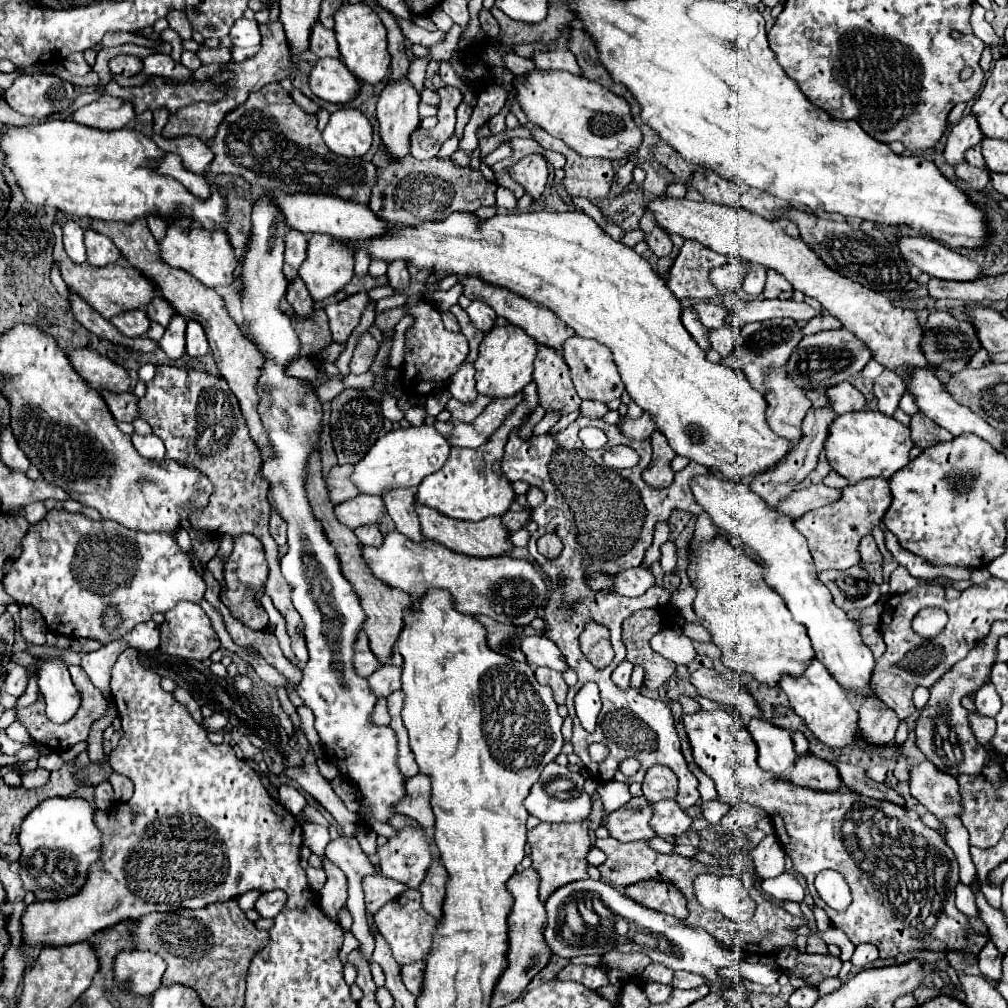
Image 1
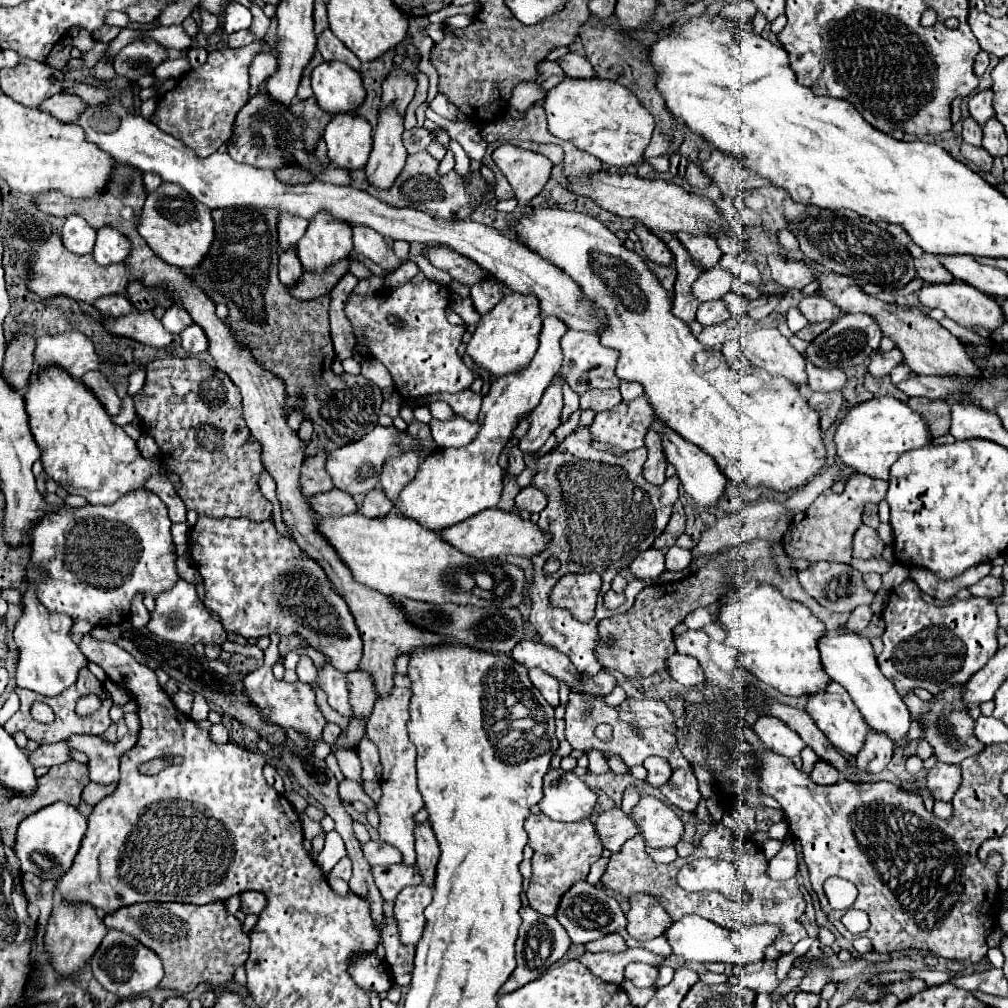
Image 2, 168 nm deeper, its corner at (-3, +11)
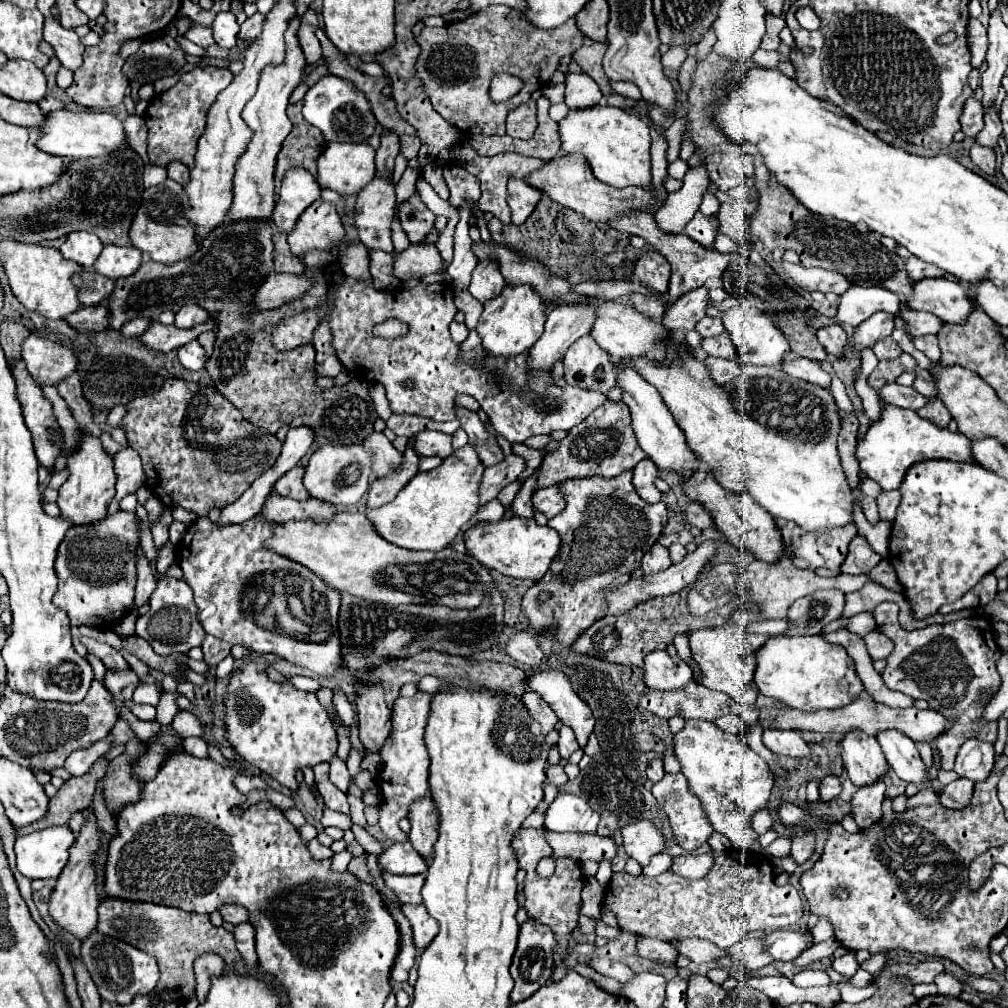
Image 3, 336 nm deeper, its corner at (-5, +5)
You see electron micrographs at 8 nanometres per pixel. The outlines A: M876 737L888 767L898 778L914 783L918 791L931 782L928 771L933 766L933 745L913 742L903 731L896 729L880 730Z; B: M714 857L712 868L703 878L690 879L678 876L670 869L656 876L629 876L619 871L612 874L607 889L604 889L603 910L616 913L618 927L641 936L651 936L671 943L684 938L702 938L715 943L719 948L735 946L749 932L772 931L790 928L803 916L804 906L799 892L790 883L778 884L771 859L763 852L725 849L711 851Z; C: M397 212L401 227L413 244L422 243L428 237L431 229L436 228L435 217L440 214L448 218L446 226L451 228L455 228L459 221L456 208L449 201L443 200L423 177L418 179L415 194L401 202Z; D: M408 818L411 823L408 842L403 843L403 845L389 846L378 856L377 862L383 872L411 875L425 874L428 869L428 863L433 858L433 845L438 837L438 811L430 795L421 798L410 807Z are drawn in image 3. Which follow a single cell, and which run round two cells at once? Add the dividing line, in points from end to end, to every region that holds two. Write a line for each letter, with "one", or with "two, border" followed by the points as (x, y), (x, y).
A: two, border (916, 743), (916, 749), (927, 771)
B: one
C: two, border (416, 190), (422, 201), (436, 215)
D: two, border (409, 841), (409, 844), (427, 863)

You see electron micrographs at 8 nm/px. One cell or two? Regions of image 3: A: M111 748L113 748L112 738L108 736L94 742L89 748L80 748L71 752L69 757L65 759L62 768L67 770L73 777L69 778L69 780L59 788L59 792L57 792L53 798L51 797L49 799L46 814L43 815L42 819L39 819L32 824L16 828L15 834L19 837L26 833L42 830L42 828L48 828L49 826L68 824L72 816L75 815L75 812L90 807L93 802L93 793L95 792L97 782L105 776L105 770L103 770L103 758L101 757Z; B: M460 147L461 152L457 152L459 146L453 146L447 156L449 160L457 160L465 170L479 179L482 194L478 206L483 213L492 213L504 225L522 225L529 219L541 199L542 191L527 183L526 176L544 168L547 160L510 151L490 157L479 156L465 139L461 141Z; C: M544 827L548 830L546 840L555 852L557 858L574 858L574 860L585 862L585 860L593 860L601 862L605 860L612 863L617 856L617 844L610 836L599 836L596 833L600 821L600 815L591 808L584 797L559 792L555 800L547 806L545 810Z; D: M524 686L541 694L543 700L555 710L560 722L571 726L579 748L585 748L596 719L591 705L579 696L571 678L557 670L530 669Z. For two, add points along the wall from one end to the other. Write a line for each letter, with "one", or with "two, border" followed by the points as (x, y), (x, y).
A: two, border (100, 758), (85, 773), (73, 777)
B: two, border (525, 177), (512, 176), (507, 181), (506, 203), (510, 209), (510, 222)
C: two, border (548, 831), (572, 832), (595, 833)
D: one

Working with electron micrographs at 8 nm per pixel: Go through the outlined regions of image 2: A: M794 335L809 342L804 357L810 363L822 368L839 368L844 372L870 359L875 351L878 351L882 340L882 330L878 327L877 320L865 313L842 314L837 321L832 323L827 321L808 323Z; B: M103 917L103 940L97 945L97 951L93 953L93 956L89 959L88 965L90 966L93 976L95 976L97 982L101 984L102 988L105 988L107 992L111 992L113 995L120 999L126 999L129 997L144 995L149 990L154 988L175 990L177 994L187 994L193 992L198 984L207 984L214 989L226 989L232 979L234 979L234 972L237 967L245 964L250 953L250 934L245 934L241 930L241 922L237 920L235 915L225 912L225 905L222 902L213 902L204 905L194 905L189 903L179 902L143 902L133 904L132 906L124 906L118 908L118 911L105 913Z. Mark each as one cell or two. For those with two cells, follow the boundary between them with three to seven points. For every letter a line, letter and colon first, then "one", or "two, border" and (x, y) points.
A: two, border (831, 323), (820, 333), (809, 343)
B: two, border (105, 929), (118, 929), (128, 935), (132, 935), (161, 960), (163, 974), (158, 985)

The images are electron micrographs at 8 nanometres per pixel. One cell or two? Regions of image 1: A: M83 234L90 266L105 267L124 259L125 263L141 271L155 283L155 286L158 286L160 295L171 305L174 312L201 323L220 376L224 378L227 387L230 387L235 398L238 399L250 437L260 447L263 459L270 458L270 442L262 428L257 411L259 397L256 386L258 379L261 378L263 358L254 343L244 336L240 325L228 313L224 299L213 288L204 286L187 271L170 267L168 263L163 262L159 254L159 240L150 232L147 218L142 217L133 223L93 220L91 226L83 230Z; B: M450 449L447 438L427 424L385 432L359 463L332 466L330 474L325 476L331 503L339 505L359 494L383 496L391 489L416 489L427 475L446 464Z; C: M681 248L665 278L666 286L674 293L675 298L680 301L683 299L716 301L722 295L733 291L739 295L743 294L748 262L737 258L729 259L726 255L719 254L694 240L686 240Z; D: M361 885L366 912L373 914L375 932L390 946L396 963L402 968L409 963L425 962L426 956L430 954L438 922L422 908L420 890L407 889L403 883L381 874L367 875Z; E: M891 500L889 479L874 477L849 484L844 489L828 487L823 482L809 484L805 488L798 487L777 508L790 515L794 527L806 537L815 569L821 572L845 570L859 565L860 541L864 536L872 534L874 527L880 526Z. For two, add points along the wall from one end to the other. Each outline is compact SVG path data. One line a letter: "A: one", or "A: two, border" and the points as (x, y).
A: two, border (90, 227), (104, 234), (117, 248), (122, 258)
B: two, border (354, 465), (351, 468), (350, 480), (361, 493)
C: two, border (730, 259), (716, 266), (708, 276), (722, 294)
D: two, border (407, 890), (404, 890), (386, 902), (376, 912), (372, 913)
E: two, border (843, 489), (837, 500), (808, 510), (794, 520)

